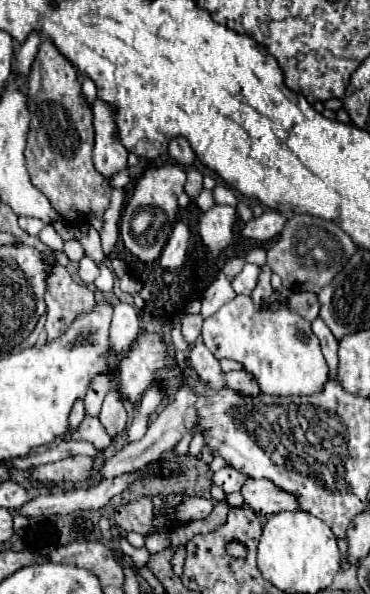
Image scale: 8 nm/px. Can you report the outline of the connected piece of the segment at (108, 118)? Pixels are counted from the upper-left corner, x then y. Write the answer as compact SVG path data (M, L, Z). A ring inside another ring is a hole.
M96 99L92 103L94 111L94 129L96 129L96 145L94 145L94 167L104 175L112 177L118 171L126 169L128 151L118 137L116 127L116 107Z

